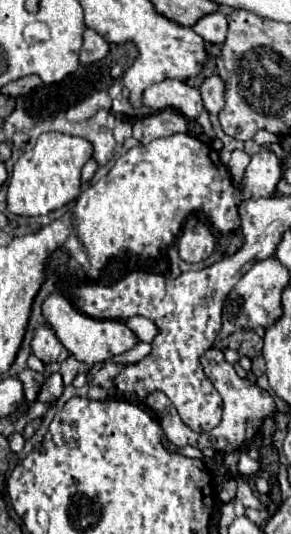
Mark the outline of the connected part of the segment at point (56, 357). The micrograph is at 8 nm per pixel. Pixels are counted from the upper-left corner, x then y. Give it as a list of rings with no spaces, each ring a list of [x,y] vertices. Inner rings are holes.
[[[46,325],[44,327],[38,327],[34,331],[34,337],[32,337],[30,347],[32,347],[32,353],[40,361],[44,361],[44,363],[56,363],[56,361],[60,361],[60,355],[62,355],[62,361],[64,361],[70,355],[64,349],[64,345],[60,345],[60,341],[52,333],[52,329],[46,327]]]

